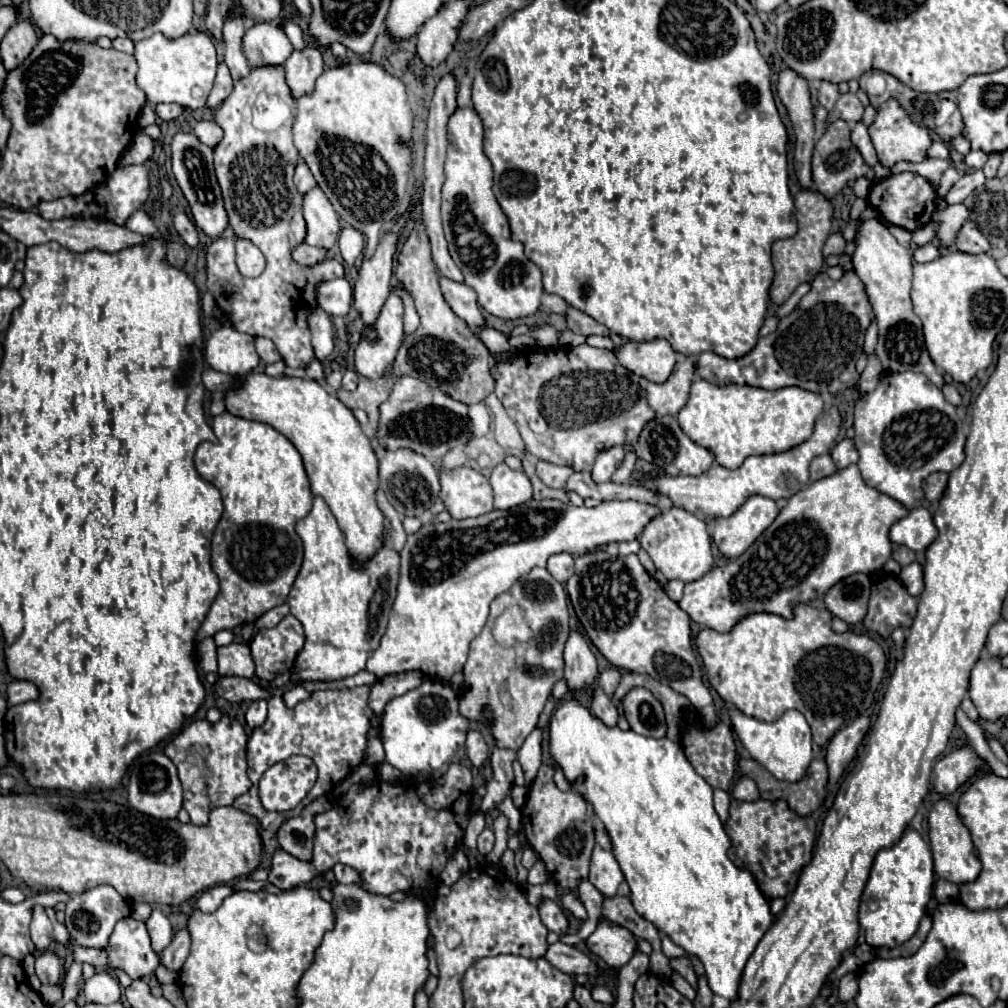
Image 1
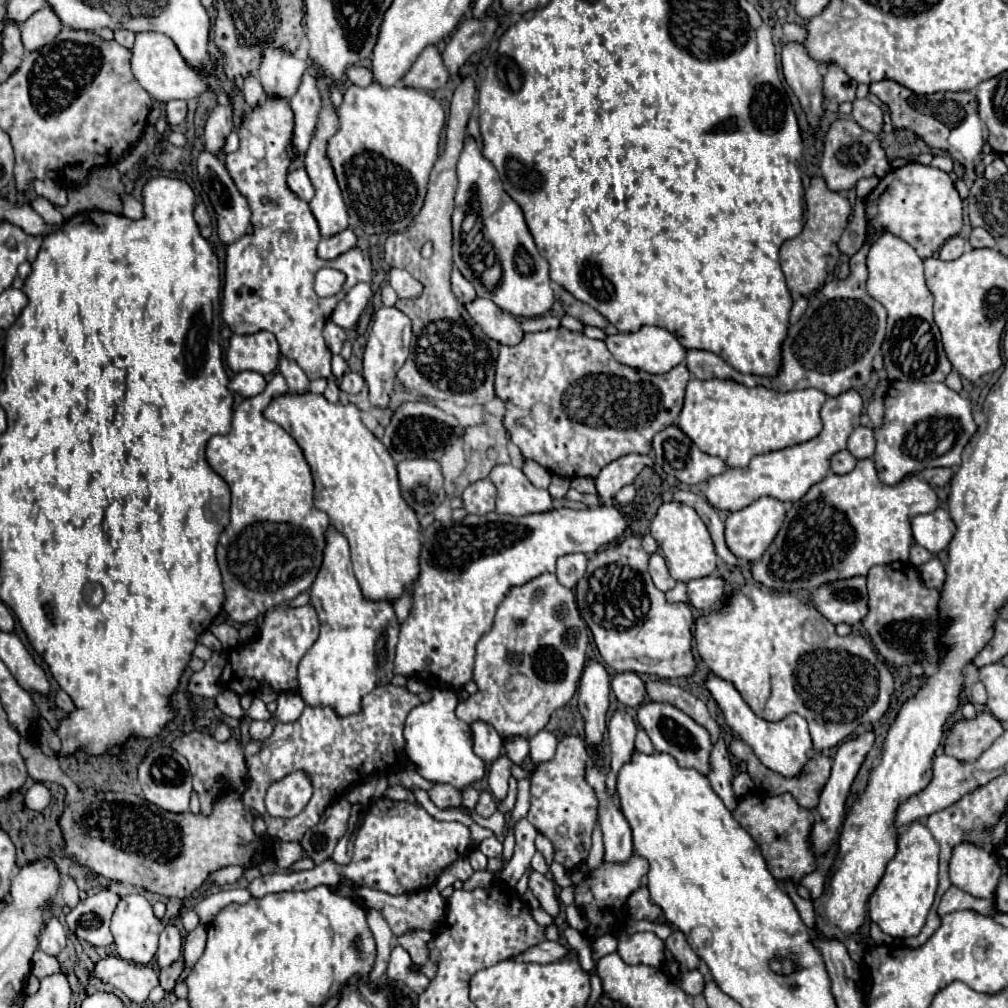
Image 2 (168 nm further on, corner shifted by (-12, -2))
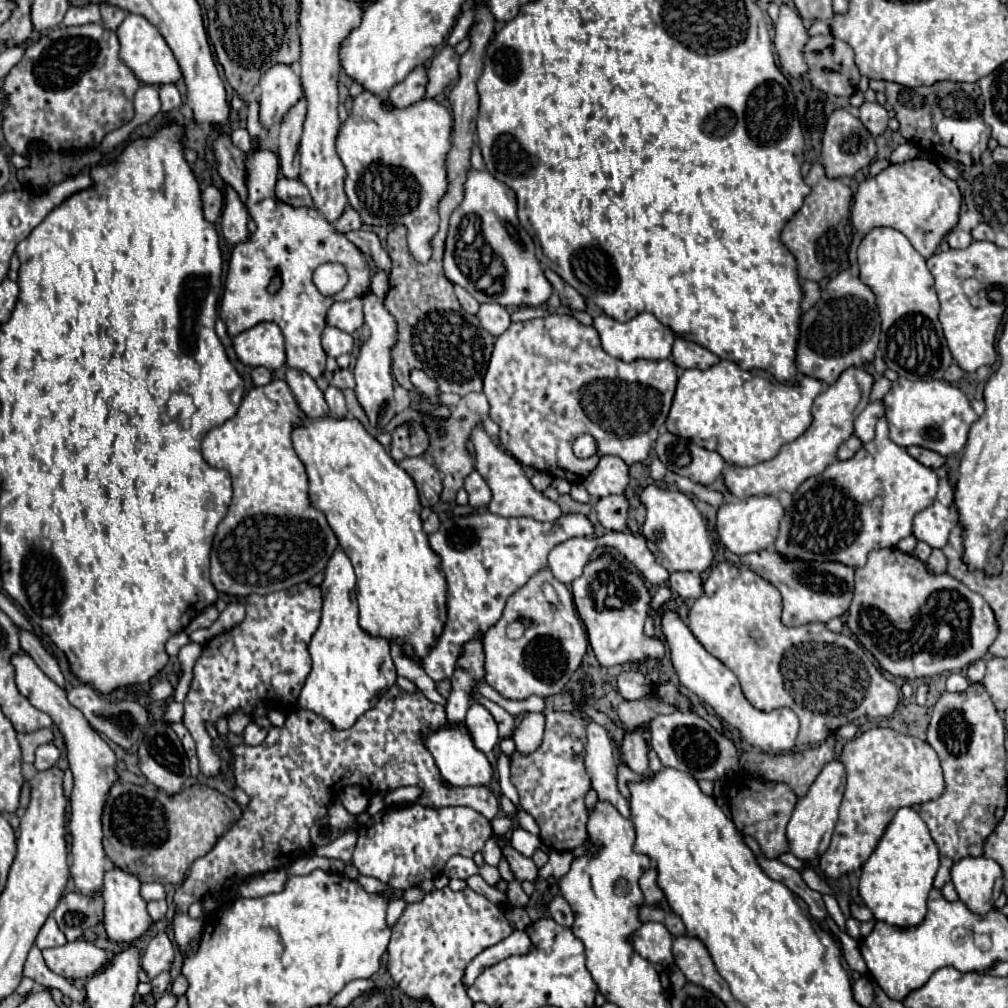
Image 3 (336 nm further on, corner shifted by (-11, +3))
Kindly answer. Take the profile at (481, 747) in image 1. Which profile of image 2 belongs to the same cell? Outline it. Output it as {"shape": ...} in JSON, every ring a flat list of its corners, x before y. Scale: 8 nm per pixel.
{"shape":[[474,721,470,727,474,739,474,753,486,763,496,761,504,749,504,739,500,737,500,733,484,721]]}

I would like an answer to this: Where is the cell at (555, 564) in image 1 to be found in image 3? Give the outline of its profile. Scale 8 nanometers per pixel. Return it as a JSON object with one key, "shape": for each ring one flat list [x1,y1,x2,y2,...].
{"shape":[[569,538,555,546,549,554,549,568,553,576,563,584,571,584,583,574,583,566,589,562,595,546,595,538]]}

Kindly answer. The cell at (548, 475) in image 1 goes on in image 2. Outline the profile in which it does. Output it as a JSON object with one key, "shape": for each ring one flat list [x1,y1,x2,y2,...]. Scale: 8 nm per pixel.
{"shape":[[554,475,554,477,552,477,552,483,550,483,550,487,548,487,548,493,550,493,552,499,562,499,562,497,566,495,568,487,570,487,570,479,564,479,564,477]]}

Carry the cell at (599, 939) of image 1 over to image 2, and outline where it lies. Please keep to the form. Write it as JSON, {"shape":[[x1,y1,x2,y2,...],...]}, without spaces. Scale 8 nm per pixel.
{"shape":[[634,933,618,937,618,953,630,965,664,965,664,941,654,933]]}

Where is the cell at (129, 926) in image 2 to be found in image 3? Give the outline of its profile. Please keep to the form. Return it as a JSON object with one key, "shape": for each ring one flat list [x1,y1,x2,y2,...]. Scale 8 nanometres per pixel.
{"shape":[[113,868,105,874,105,886,103,886,103,900,105,900,105,930,109,940,117,944,131,944,133,940,141,938,153,924,151,916,147,914,147,902,139,894,141,882,131,876,125,870]]}

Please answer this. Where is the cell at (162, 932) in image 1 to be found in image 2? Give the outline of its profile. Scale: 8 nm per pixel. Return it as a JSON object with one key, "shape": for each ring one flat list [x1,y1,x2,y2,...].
{"shape":[[166,925,166,929,160,933,160,943,156,951,158,969,170,967,180,957,182,957,182,935,174,925]]}

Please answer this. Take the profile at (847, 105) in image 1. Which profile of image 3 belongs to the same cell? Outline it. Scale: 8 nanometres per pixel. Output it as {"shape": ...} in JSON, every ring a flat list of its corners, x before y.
{"shape":[[865,102,859,106,859,120,877,138,887,128,887,110,877,102]]}

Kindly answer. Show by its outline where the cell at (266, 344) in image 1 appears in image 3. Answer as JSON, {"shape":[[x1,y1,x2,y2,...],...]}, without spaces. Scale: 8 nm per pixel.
{"shape":[[289,366,285,380,287,380,293,396,297,398,299,408,301,408,307,416,317,418,317,416,329,414,329,408,327,408,327,402,325,402,325,398,323,398,323,392,317,388,315,380,313,380,307,372]]}

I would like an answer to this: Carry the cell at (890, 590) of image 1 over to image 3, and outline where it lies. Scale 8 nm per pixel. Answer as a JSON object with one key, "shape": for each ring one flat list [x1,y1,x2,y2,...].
{"shape":[[897,548,871,552,863,572,861,568,855,570,855,596,847,612,847,624,887,672,907,680,925,676,931,678,941,672,967,668,971,662,987,656,989,646,999,634,995,614,979,594,949,574,929,574,919,558]]}

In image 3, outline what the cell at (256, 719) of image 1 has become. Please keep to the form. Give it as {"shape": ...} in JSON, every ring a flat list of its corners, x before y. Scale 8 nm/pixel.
{"shape":[[249,722,249,724,247,724,247,728,245,728,245,732,243,732,245,742,247,742,247,744,251,744,251,746,261,744,261,742,265,740,265,736,267,736,267,728,259,726,257,722]]}

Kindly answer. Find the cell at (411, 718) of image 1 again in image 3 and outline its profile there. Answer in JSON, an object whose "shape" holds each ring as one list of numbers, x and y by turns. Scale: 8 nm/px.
{"shape":[[447,722,445,726,437,728,435,732,427,732,423,736,423,744,435,758,435,764,437,764,443,780,447,780,451,786,485,786,491,782,493,768,491,768,489,760,485,758,485,754,473,746,469,730,461,722,459,722,459,726,451,726,451,722]]}

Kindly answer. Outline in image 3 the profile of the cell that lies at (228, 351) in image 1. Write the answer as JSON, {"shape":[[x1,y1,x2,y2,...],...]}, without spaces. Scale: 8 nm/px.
{"shape":[[261,322,233,338,233,350,245,366,277,370,285,364,283,336,277,324]]}

